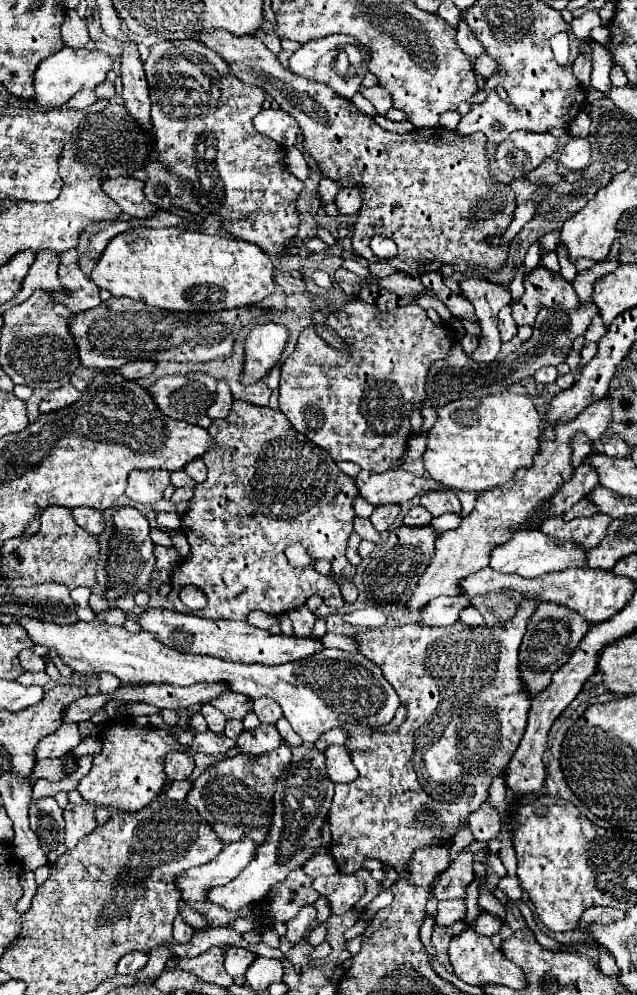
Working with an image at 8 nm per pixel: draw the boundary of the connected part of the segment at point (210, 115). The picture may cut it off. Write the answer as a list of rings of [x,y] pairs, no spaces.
[[[166,40],[154,44],[144,72],[150,86],[154,140],[164,168],[194,184],[200,204],[222,218],[224,232],[260,246],[270,258],[278,258],[284,252],[284,242],[296,238],[296,196],[304,188],[304,182],[286,168],[284,146],[258,134],[252,126],[252,118],[262,110],[264,92],[258,86],[240,82],[220,54],[200,46],[196,40]]]

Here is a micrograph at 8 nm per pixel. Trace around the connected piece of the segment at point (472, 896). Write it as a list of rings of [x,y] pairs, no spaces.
[[[473,880],[467,887],[467,896],[465,899],[467,913],[464,922],[472,922],[480,915],[478,897],[478,883],[476,880]]]

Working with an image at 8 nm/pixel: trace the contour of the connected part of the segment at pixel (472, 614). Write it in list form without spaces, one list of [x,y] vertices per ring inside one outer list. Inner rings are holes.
[[[474,606],[464,608],[464,610],[460,612],[460,622],[468,624],[468,626],[484,626],[484,624],[486,624],[484,618],[482,618],[482,614],[480,614]]]

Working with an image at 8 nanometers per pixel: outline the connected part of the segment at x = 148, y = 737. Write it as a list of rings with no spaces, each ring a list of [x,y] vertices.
[[[122,720],[110,722],[102,734],[102,750],[94,756],[92,770],[80,780],[78,792],[84,800],[92,802],[94,806],[114,808],[120,812],[138,812],[146,808],[166,786],[164,774],[164,756],[170,750],[188,750],[186,746],[178,744],[170,738],[168,732],[146,726],[128,726]]]

